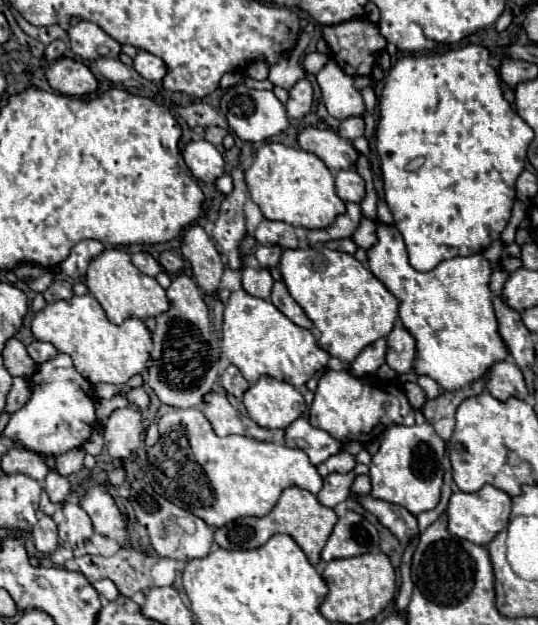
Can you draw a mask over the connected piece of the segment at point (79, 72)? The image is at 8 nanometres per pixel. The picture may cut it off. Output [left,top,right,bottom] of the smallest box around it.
[46,58,98,96]

